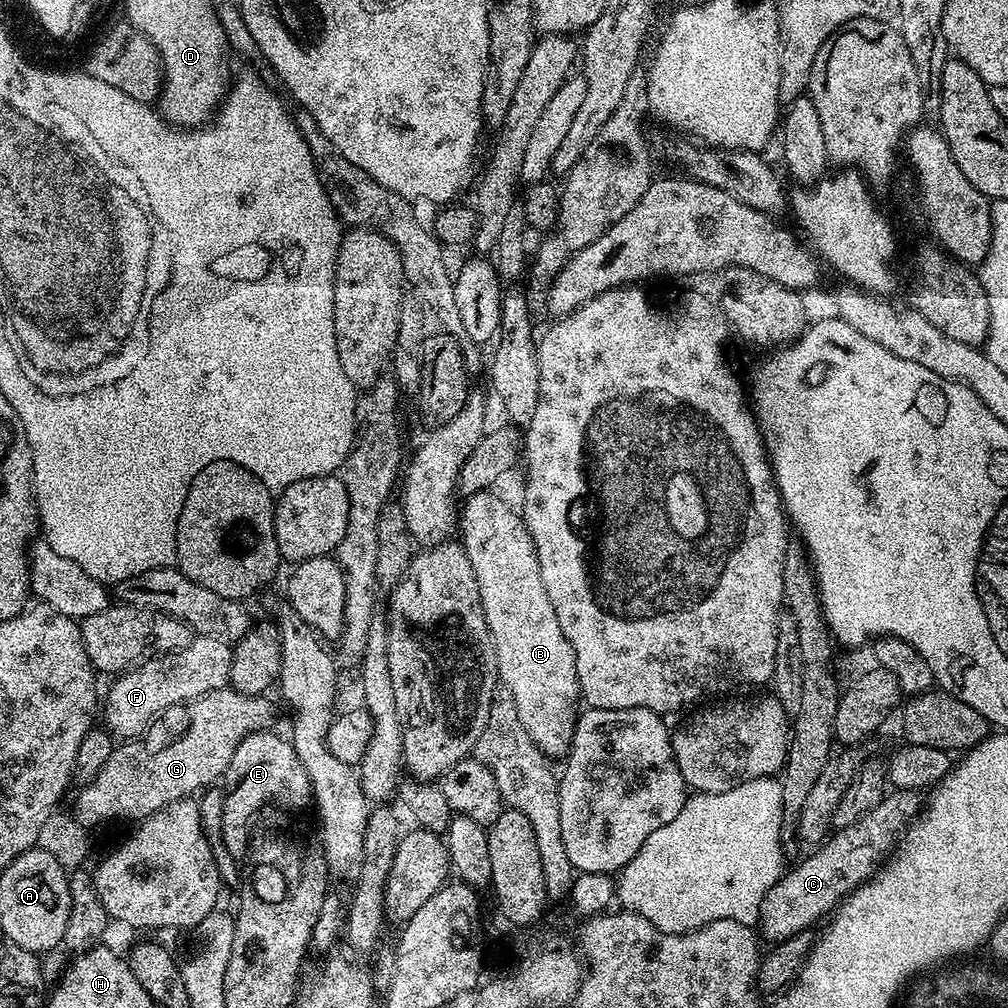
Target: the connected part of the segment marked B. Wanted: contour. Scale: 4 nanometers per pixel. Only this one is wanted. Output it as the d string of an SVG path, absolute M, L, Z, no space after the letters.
M492 490L479 492L463 501L458 516L458 536L470 558L470 566L474 566L474 578L478 578L478 594L496 651L499 683L503 691L514 698L518 718L522 718L526 734L530 734L540 751L549 758L564 758L572 747L572 735L576 729L576 703L579 705L582 700L574 650L570 642L566 642L566 634L562 634L562 626L558 626L558 614L554 614L554 606L550 606L550 597L546 595L546 586L542 586L538 554L523 515L517 509L515 512L502 497L494 493Z

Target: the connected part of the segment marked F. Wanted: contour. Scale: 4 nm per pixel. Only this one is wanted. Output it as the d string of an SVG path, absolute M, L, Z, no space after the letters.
M196 636L188 648L149 658L139 666L119 673L113 679L116 681L113 682L112 689L108 692L108 701L105 704L103 701L102 704L102 720L104 716L105 722L103 721L103 723L106 725L107 731L117 737L124 736L120 738L135 738L141 735L144 729L172 704L196 700L198 697L210 694L219 688L229 687L231 661L232 648L227 642L209 636Z

